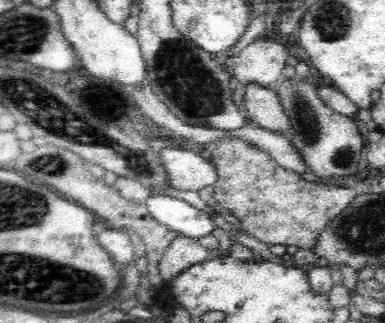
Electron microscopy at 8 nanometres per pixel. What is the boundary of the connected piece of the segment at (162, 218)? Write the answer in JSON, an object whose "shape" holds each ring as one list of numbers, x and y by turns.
{"shape":[[160,194,150,196,146,203,156,221,180,236,198,241,216,231,216,223,208,213,192,207,182,199]]}

